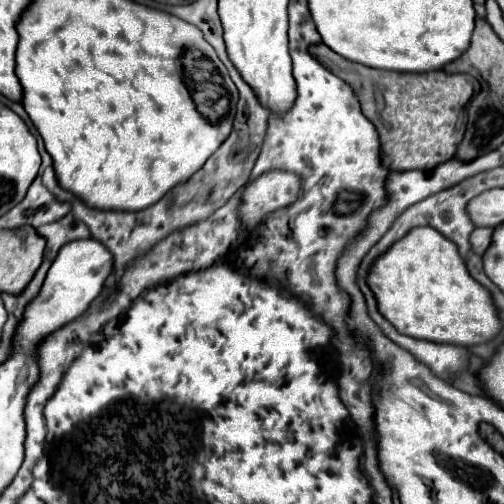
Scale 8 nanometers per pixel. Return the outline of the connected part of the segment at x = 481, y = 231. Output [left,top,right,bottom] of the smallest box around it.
[471,228,493,256]

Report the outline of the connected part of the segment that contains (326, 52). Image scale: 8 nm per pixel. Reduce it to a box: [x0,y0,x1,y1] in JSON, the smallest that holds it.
[311,44,480,170]

